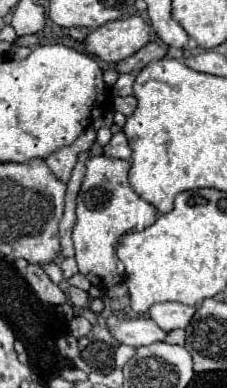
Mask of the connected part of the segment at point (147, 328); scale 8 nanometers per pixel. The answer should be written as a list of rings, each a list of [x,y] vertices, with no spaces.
[[[125,311],[111,313],[107,317],[107,329],[119,343],[131,345],[131,347],[141,347],[141,345],[163,341],[167,335],[153,323],[153,319],[149,317],[129,319]]]

